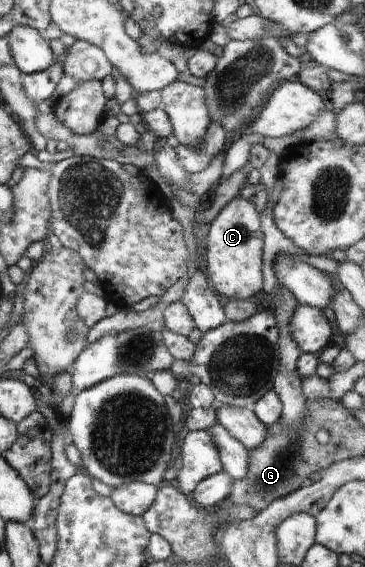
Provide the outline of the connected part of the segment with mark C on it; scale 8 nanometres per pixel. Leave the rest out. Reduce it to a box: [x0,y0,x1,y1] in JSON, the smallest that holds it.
[203,195,263,301]

